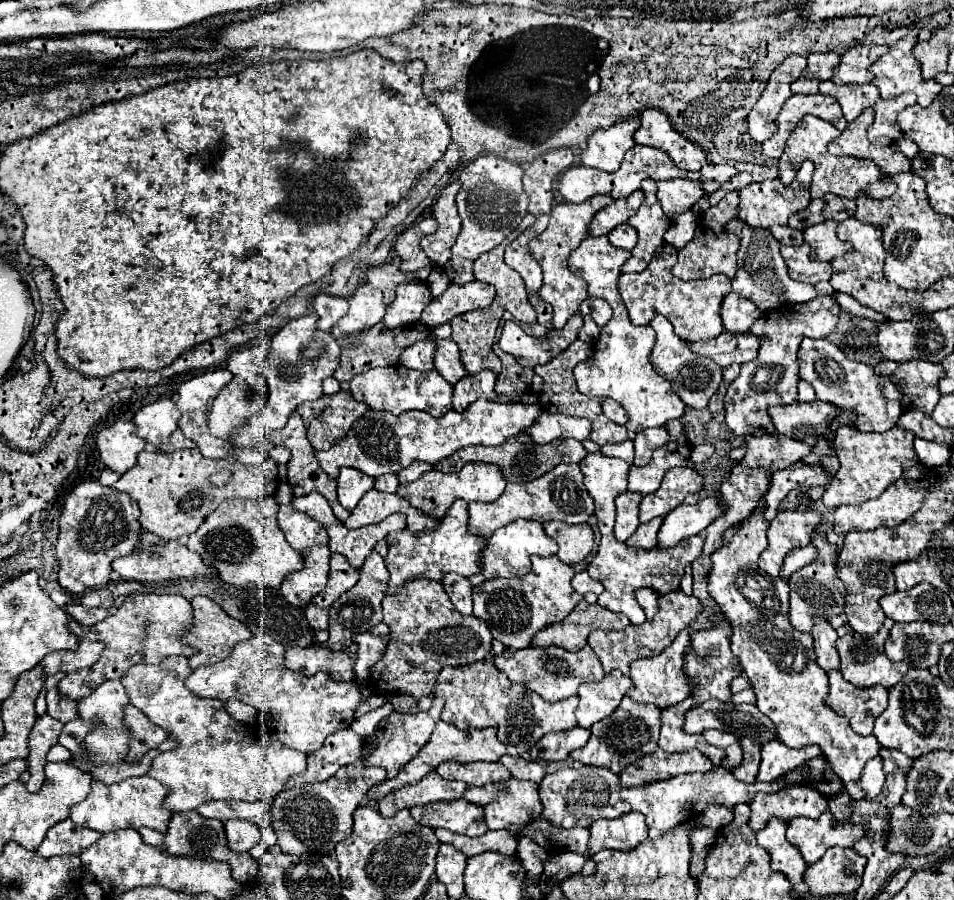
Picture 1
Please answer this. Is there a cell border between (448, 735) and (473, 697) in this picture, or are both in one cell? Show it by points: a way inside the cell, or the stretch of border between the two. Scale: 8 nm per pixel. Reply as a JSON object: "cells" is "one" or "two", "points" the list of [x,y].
{"cells":"two","points":[[441,719],[459,729],[496,728],[497,737],[506,747],[507,753]]}

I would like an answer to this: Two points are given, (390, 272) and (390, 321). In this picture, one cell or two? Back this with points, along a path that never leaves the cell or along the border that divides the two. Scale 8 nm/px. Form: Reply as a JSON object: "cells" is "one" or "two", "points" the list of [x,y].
{"cells":"two","points":[[387,305],[390,305],[396,299],[396,288],[399,287],[400,284],[410,284],[410,282],[424,282],[425,284],[427,283]]}

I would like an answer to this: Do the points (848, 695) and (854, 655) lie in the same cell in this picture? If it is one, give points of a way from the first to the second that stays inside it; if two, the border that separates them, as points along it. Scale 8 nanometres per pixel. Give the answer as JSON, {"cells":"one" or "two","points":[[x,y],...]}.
{"cells":"two","points":[[839,671],[856,688],[871,688],[872,686],[880,685],[889,689]]}

